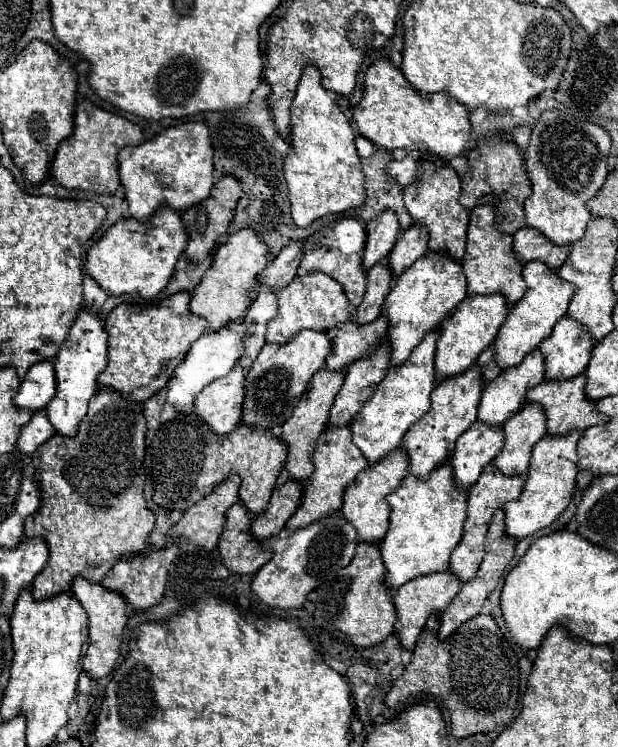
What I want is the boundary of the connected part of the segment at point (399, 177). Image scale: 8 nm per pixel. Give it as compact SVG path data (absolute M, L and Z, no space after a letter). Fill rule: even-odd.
M405 158L405 160L401 160L401 162L391 160L385 170L387 170L387 174L389 174L391 178L395 178L399 184L407 186L407 184L411 184L411 182L415 180L417 160L413 160L413 158Z

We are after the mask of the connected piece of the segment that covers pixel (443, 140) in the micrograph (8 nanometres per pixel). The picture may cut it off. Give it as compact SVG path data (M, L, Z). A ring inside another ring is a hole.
M387 58L375 60L365 74L363 98L355 108L353 120L359 134L385 150L409 148L421 150L425 154L435 154L439 158L451 160L461 156L469 144L469 110L459 104L451 94L435 92L423 94L415 90L403 72Z

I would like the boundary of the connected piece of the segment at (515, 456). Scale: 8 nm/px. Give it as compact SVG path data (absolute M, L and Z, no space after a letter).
M525 404L503 424L503 432L505 446L493 460L495 466L507 476L525 474L533 446L547 434L547 416L543 414L541 404Z

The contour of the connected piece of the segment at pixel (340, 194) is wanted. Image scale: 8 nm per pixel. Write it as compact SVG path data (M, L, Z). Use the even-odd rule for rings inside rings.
M307 64L303 68L293 104L291 104L291 148L283 158L283 174L289 188L289 204L291 204L291 216L297 226L305 228L313 220L325 216L325 214L339 214L351 208L357 208L365 202L365 176L361 172L361 158L355 150L355 134L347 120L347 116L341 112L337 102L327 94L327 90L321 84L321 74L315 66Z

